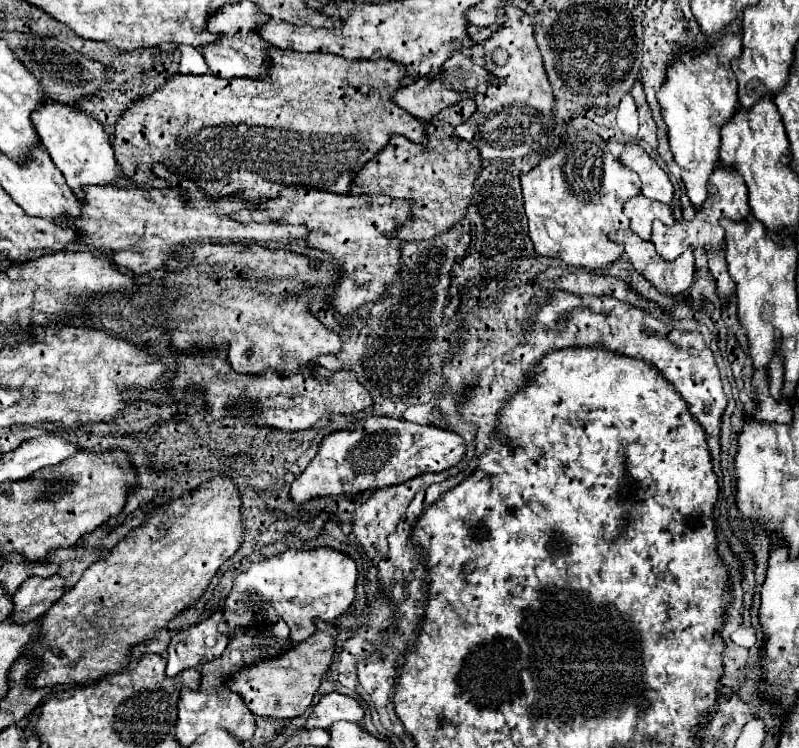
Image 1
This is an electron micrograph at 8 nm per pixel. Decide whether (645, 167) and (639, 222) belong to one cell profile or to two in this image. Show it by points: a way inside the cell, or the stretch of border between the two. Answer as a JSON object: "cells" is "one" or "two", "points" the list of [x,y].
{"cells":"two","points":[[641,193],[646,198],[651,198],[652,200],[661,202],[662,204],[673,206]]}

